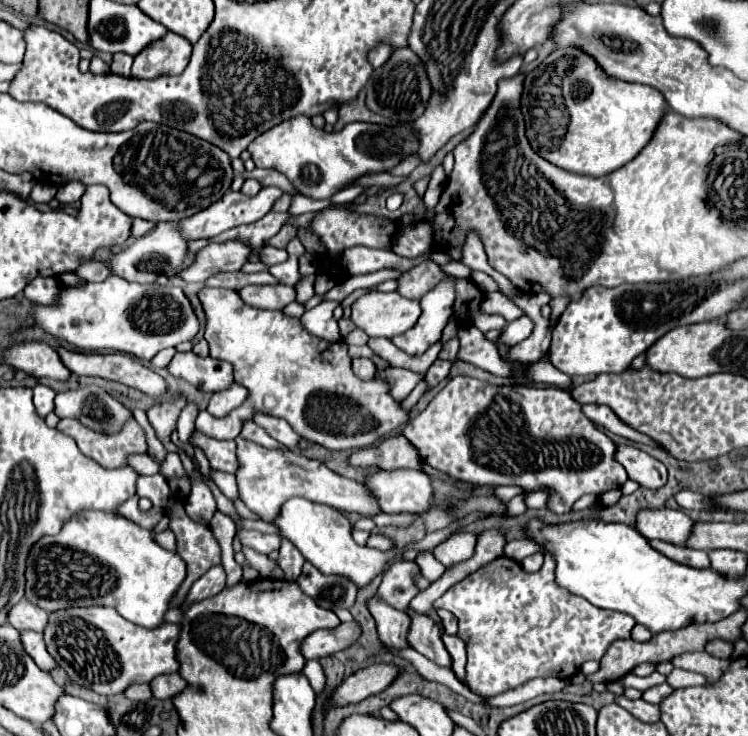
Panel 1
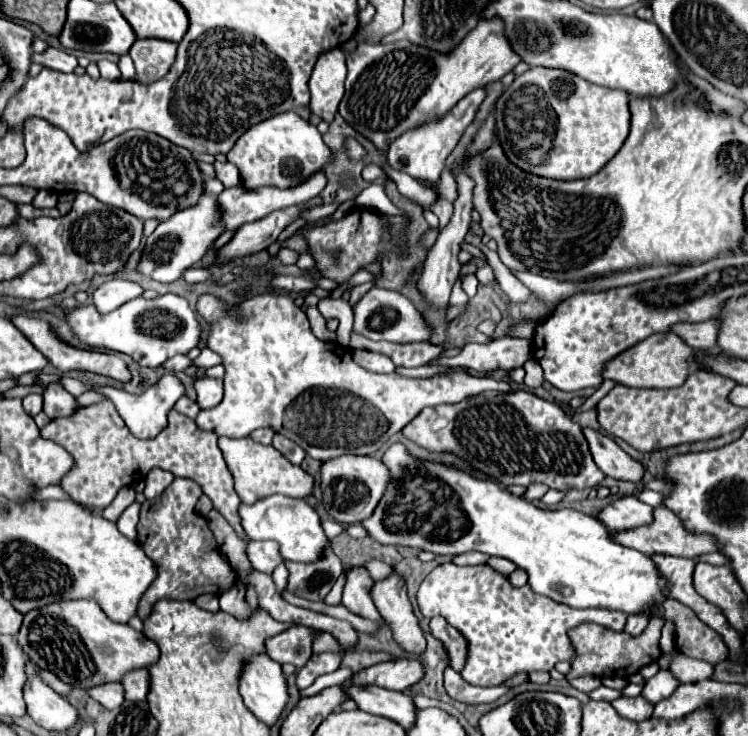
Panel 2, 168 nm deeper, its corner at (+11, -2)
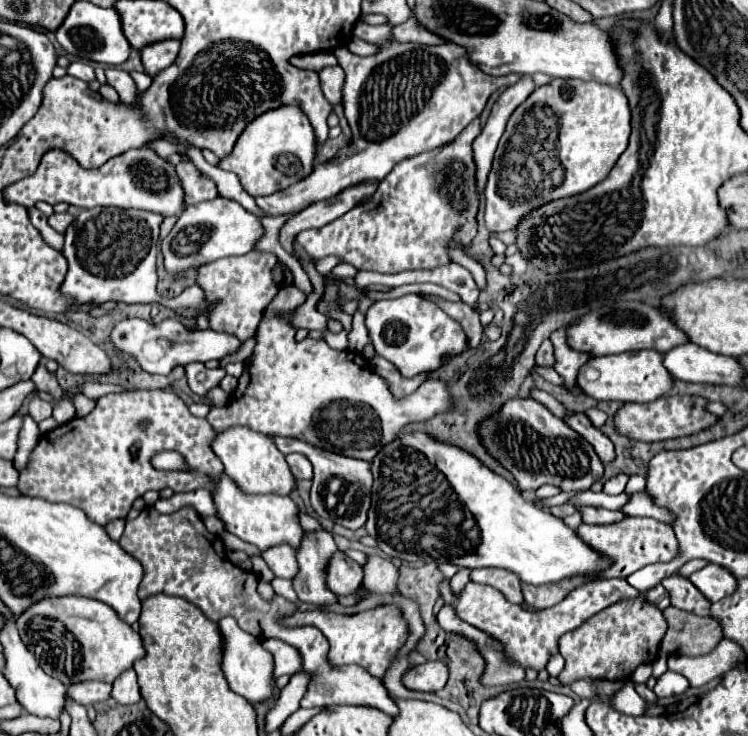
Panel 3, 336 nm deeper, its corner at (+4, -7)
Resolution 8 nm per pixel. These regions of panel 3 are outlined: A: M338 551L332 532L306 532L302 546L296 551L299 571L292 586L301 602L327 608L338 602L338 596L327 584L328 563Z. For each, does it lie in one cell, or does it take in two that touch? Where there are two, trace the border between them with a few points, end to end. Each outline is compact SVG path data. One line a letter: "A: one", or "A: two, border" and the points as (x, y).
A: one

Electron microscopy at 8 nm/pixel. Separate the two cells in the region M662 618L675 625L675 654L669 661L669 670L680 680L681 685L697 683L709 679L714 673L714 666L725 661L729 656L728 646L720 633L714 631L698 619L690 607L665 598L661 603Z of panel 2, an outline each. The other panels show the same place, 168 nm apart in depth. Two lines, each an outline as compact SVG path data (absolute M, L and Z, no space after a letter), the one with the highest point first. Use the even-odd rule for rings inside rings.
M665 598L661 610L662 618L675 625L675 651L707 661L712 666L728 658L729 650L724 638L700 621L690 607Z
M677 651L669 661L669 670L680 680L681 685L707 680L713 675L714 669L707 661L694 659Z

